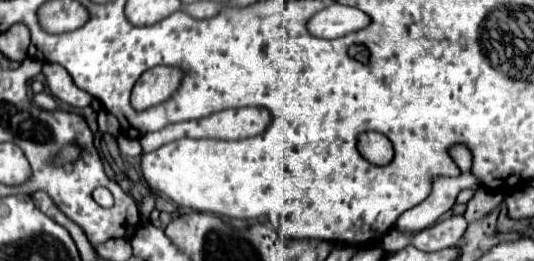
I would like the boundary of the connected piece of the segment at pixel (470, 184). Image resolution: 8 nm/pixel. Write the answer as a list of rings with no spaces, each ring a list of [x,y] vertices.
[[[463,171],[459,177],[445,181],[445,177],[437,177],[433,181],[433,191],[431,195],[419,203],[417,207],[405,211],[397,221],[395,221],[395,229],[399,231],[423,231],[427,227],[431,227],[445,211],[449,211],[455,203],[455,197],[461,189],[479,189],[481,181],[471,173],[471,171]]]

